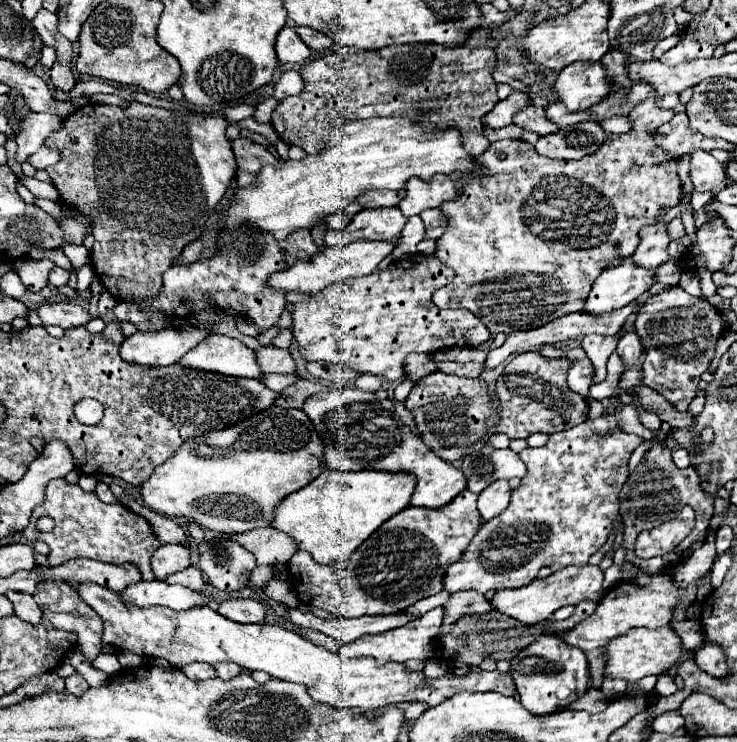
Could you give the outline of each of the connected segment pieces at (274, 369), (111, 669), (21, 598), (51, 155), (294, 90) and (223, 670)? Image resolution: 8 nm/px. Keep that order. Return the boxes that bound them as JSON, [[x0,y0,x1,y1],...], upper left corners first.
[[256,347,296,375],[92,653,122,675],[6,591,42,625],[28,145,60,169],[274,71,304,101],[216,663,242,681]]

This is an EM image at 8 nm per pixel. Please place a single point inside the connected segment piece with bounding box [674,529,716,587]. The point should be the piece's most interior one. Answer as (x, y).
(695, 567)

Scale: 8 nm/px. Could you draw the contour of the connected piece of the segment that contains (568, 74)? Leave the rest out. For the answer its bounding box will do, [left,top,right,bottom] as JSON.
[554,61,610,111]

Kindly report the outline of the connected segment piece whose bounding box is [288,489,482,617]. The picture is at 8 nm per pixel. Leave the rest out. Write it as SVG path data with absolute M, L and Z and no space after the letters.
M466 489L456 501L444 505L444 509L420 509L410 505L384 521L384 525L344 561L320 565L312 561L310 553L296 551L288 561L290 583L302 603L326 609L336 617L404 611L412 603L442 589L448 565L462 557L482 525L476 499L478 495Z

